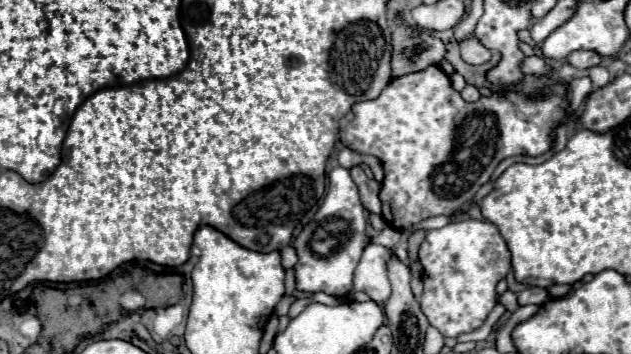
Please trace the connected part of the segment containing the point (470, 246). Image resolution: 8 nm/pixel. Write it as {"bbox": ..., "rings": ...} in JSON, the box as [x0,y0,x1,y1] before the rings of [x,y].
{"bbox":[419,219,511,337],"rings":[[[457,219],[441,229],[429,231],[419,249],[419,261],[423,265],[423,295],[419,297],[419,303],[429,323],[439,329],[443,337],[459,337],[461,333],[475,331],[485,321],[489,311],[497,305],[495,285],[511,267],[509,249],[497,227],[489,221],[475,219]]]}

